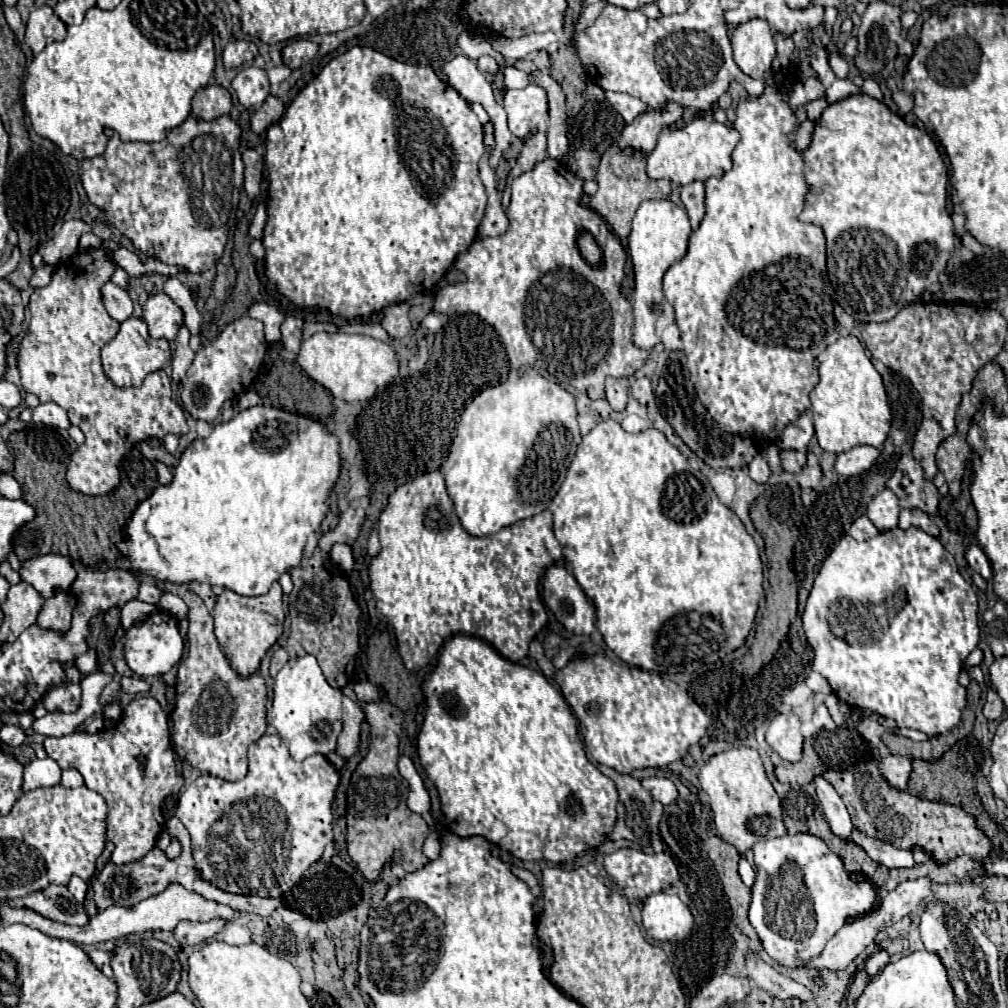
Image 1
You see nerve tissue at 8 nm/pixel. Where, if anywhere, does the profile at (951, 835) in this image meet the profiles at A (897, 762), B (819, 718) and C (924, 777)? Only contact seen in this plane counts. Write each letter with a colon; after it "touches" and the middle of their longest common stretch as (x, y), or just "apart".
A: touches (886, 778)
B: touches (829, 713)
C: touches (956, 806)

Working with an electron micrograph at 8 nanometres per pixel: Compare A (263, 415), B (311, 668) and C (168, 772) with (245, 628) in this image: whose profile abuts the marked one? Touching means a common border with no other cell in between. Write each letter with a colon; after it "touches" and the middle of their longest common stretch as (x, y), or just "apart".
A: touches (250, 595)
B: apart
C: apart

